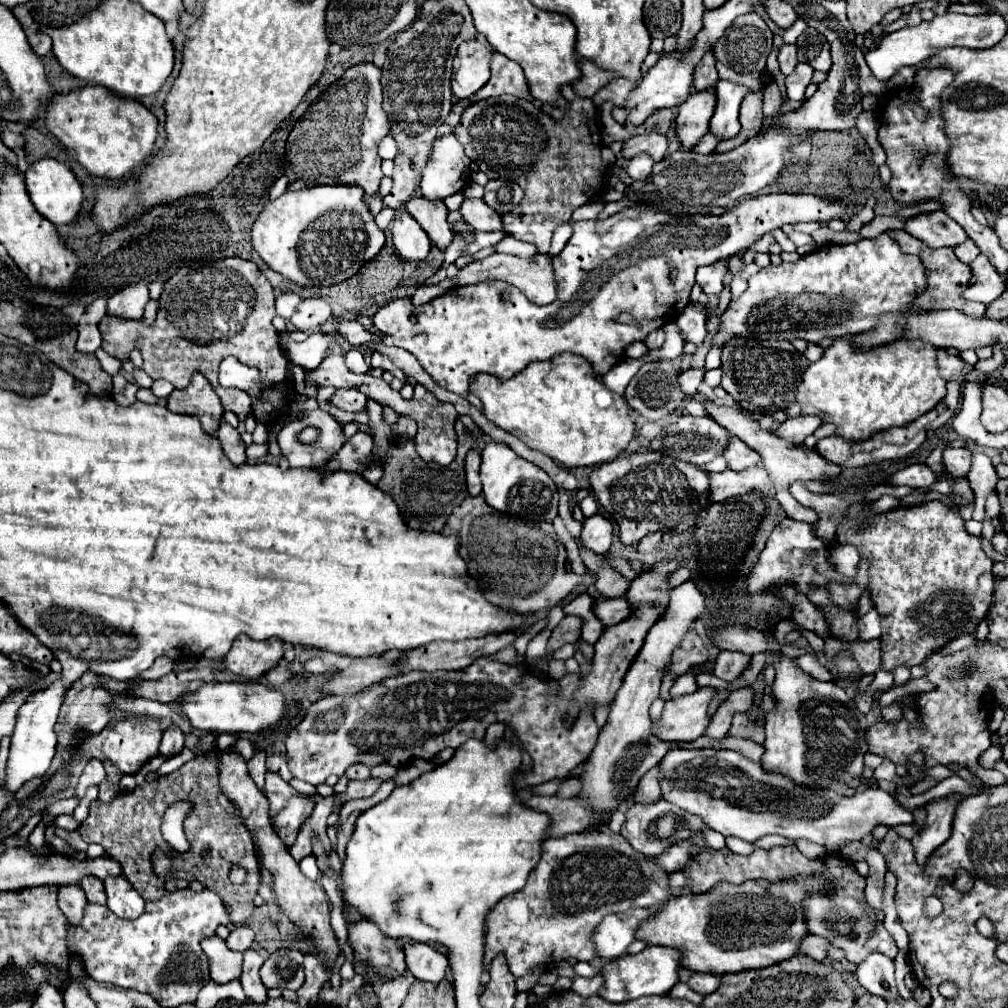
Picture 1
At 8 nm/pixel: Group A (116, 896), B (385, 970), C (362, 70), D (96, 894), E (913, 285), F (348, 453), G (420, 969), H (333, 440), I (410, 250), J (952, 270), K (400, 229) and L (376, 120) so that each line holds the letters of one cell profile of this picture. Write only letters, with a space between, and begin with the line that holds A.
A
B
C L
D
E
F
G
H
I K
J

